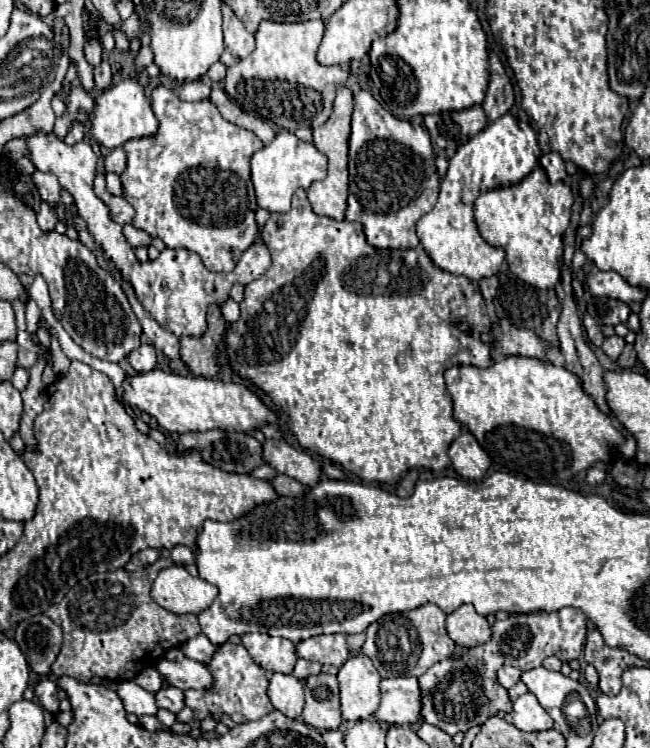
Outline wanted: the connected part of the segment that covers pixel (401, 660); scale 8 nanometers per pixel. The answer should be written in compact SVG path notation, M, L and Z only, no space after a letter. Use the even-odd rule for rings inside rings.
M423 604L415 610L401 614L387 614L365 630L367 640L361 652L373 660L373 666L377 666L381 678L391 678L391 676L419 678L433 664L451 658L455 650L455 642L449 638L445 630L445 618L447 614L435 604Z

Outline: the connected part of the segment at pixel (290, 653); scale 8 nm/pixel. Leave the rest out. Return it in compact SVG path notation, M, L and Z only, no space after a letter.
M253 632L253 634L243 634L241 642L261 668L269 672L281 672L281 674L293 672L297 654L291 640Z

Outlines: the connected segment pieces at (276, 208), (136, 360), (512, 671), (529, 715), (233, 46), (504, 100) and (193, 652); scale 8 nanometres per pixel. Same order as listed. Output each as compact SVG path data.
M281 130L275 140L263 146L251 158L251 180L257 192L259 208L269 212L289 212L291 196L297 188L309 188L311 182L327 176L327 156L321 154L313 144L299 140L295 134Z
M141 344L139 348L135 348L129 354L129 364L137 370L137 372L151 372L157 364L155 360L155 348L151 344Z
M501 666L501 668L499 668L499 672L497 672L497 680L499 680L499 684L501 684L501 686L511 688L513 684L517 684L519 674L521 674L521 670L519 670L519 668L515 668L515 666Z
M527 692L519 696L513 702L513 724L523 732L539 732L539 730L551 730L553 718L545 712L545 708L537 702L537 698Z
M223 4L223 34L225 34L225 48L235 58L245 58L255 50L253 34L245 30L243 22L233 14L233 10L227 4Z
M497 54L489 56L491 64L491 80L489 80L489 90L485 94L485 100L481 108L485 110L489 122L495 122L503 114L507 114L515 102L515 92L509 74L505 72L501 60Z
M199 634L197 638L191 638L189 642L185 642L185 644L181 646L181 650L183 650L183 654L185 654L187 658L199 660L199 662L203 662L203 664L209 664L211 658L213 658L213 654L215 654L215 650L217 650L217 646L211 644L205 634Z

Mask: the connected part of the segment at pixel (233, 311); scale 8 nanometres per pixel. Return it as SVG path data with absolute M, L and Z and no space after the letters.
M229 300L229 302L225 302L223 306L221 306L221 312L223 312L223 318L225 318L225 322L237 322L239 320L239 304L237 302L233 302L233 300Z

